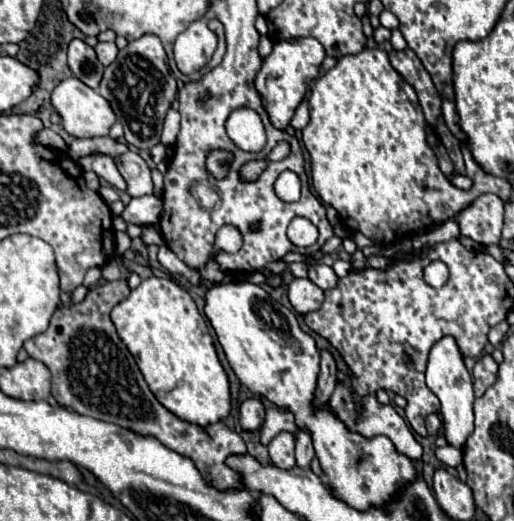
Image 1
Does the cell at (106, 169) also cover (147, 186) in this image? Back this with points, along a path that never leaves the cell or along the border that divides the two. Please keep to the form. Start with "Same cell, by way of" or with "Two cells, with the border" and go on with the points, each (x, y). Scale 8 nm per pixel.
Two cells, with the border (112, 156), (115, 165), (119, 170), (119, 173), (123, 176), (124, 182), (127, 182), (127, 192)

